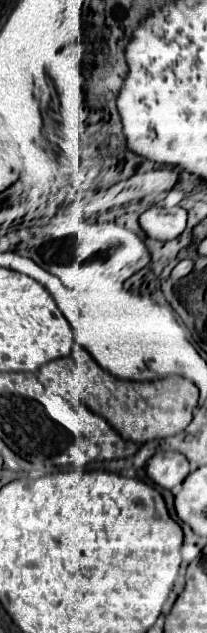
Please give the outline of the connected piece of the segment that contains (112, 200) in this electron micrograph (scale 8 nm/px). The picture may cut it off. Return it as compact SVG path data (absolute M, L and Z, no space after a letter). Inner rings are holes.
M158 168L150 172L138 172L112 188L98 192L94 196L96 210L110 210L114 206L126 206L130 202L138 202L146 196L158 196L162 192L172 190L180 180L178 168Z

